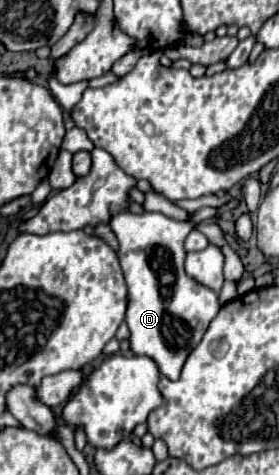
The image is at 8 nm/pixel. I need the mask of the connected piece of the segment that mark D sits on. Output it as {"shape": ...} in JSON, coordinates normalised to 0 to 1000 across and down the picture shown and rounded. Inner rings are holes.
{"shape":[[[728,436],[677,453],[677,461],[642,465],[584,448],[427,448],[398,461],[398,482],[427,503],[427,549],[448,592],[455,592],[455,663],[448,676],[470,697],[470,739],[484,747],[541,752],[570,781],[634,798],[649,773],[720,718],[749,688],[749,676],[792,651],[785,621],[735,600],[713,600],[663,575],[663,524],[656,507],[670,491],[706,474],[706,465],[742,465],[771,457],[778,440]]]}

